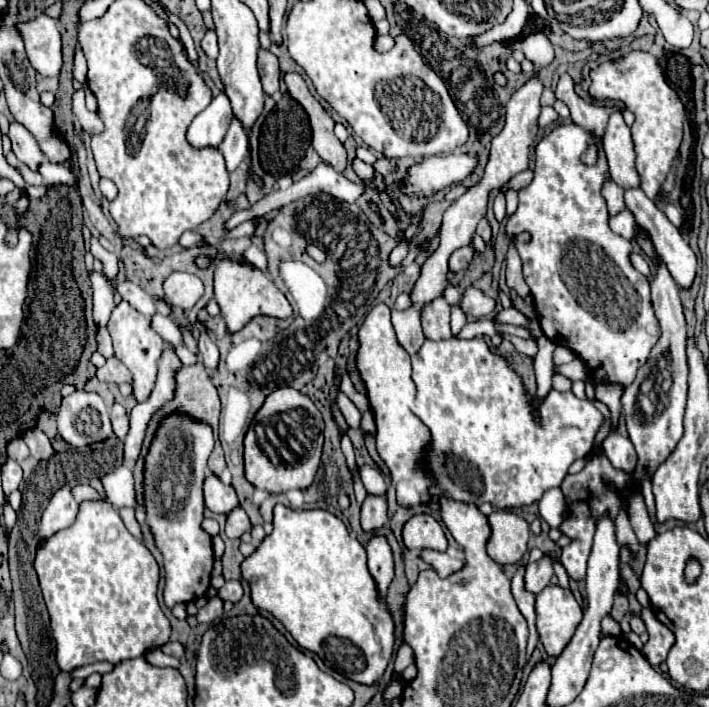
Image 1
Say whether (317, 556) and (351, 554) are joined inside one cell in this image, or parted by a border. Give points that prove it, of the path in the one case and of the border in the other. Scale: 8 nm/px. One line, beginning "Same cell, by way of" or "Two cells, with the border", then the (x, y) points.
Same cell, by way of (332, 556)

